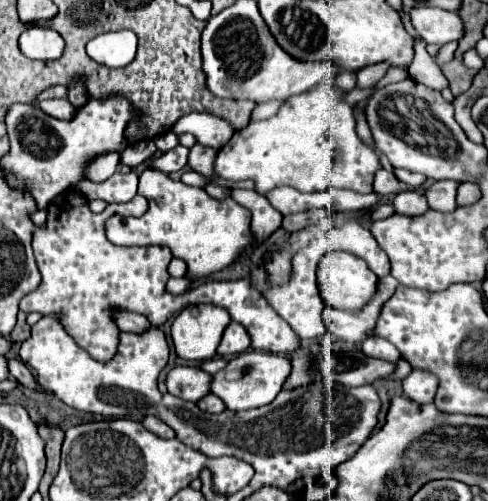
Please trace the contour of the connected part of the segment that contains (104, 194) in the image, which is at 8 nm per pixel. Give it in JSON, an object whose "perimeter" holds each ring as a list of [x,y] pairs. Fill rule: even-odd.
{"perimeter":[[[116,172],[106,182],[94,184],[90,180],[82,180],[76,188],[88,200],[104,200],[108,204],[124,204],[136,196],[138,176],[134,172],[130,172],[130,174]]]}

